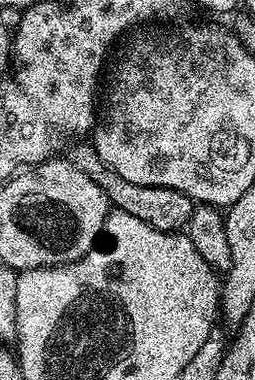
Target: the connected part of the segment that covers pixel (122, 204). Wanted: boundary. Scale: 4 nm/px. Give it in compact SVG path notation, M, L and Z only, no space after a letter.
M94 144L73 146L69 159L82 173L89 175L89 179L93 179L93 183L97 183L97 187L101 187L101 191L114 208L133 215L133 219L141 219L141 223L149 223L149 227L153 227L157 231L173 233L182 230L186 226L189 215L195 210L196 202L185 196L184 193L165 187L134 185L129 183L129 179L121 179L121 175L117 175L117 171L113 171L101 159Z

